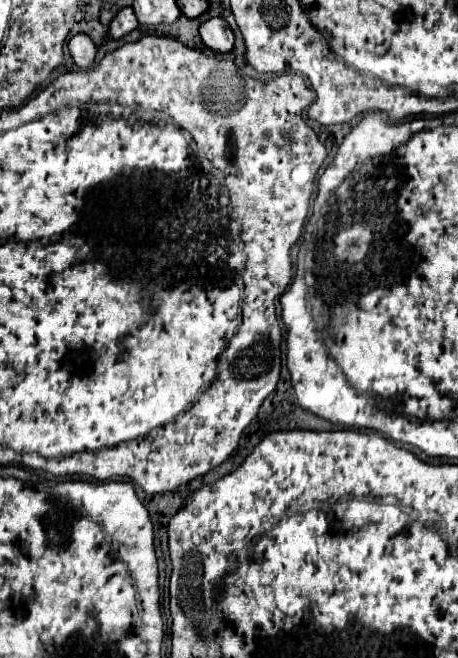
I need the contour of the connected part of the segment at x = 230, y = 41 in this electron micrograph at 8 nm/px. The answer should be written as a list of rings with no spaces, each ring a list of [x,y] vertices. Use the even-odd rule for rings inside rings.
[[[211,18],[207,20],[201,28],[201,38],[205,42],[207,48],[211,48],[213,52],[221,52],[221,54],[229,54],[233,50],[235,44],[235,34],[231,30],[231,26],[227,24],[225,18]]]

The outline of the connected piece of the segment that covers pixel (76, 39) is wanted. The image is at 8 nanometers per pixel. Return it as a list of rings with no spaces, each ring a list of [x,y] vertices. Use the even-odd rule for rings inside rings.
[[[75,34],[69,40],[69,52],[73,56],[73,62],[81,68],[87,70],[93,66],[95,54],[97,54],[97,46],[93,44],[93,40],[87,34]]]

